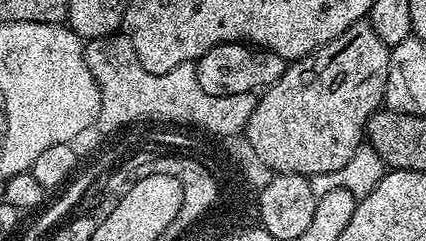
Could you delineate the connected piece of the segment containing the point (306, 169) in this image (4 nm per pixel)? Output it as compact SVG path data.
M370 20L353 23L337 39L329 39L329 43L307 57L290 62L281 79L258 94L245 130L246 148L275 173L299 173L310 179L341 171L353 159L357 147L364 144L367 120L384 104L390 66L391 49L377 35Z

